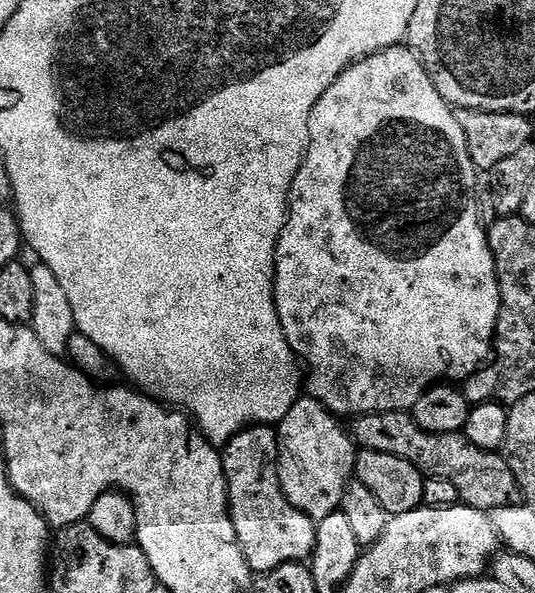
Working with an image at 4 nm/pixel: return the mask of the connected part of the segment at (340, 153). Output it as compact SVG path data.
M409 46L385 48L343 70L324 90L310 115L306 157L290 191L290 210L274 251L274 301L290 349L304 365L304 392L335 414L354 412L410 412L429 388L439 382L462 382L492 356L494 331L502 309L496 266L487 229L478 213L479 169L468 154L468 142L455 109L436 90L422 60Z

